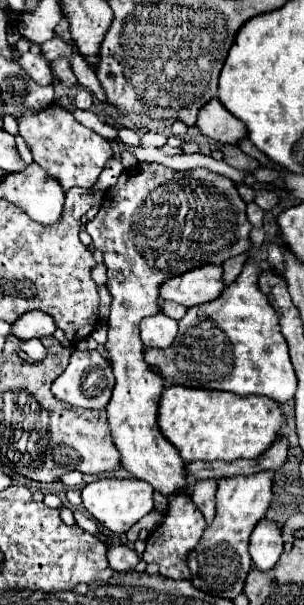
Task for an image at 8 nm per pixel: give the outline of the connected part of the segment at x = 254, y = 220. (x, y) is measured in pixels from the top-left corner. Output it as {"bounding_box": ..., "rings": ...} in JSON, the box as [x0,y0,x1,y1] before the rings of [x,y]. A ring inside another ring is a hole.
{"bounding_box":[246,202,264,228],"rings":[[[255,202],[247,204],[246,214],[254,227],[261,228],[263,226],[264,211]]]}

